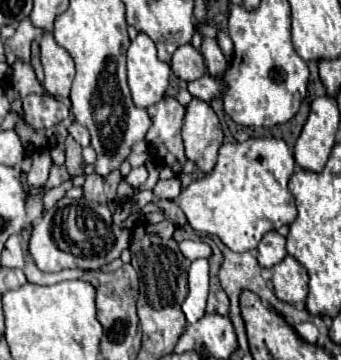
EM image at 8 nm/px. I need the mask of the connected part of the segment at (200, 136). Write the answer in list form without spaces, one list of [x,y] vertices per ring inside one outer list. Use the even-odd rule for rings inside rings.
[[[194,97],[188,103],[182,121],[182,139],[188,159],[196,161],[202,173],[214,169],[214,161],[222,143],[222,129],[214,109],[206,101]]]

